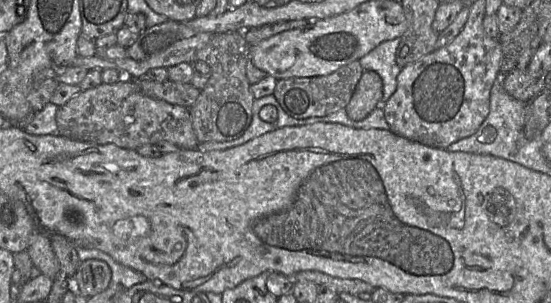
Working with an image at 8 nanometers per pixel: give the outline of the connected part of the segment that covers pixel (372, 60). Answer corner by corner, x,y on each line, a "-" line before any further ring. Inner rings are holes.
401,37
384,41
359,59
364,70
375,71
382,79
381,104
391,97
397,87
397,76
401,67
396,62
396,50
400,41

